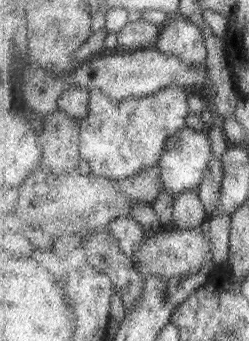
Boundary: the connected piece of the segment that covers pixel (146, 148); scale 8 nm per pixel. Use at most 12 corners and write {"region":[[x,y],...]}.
{"region":[[171,86],[120,102],[90,93],[80,122],[91,175],[118,181],[158,166],[187,127]]}

